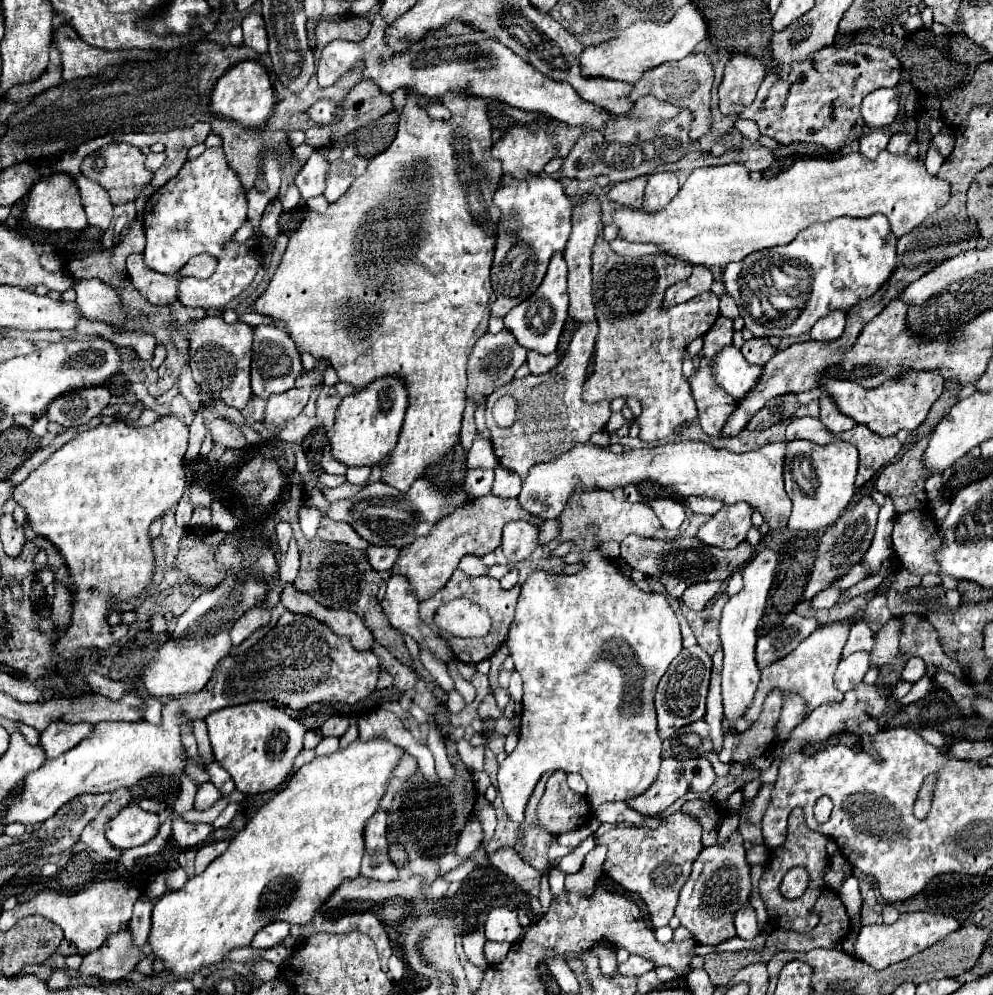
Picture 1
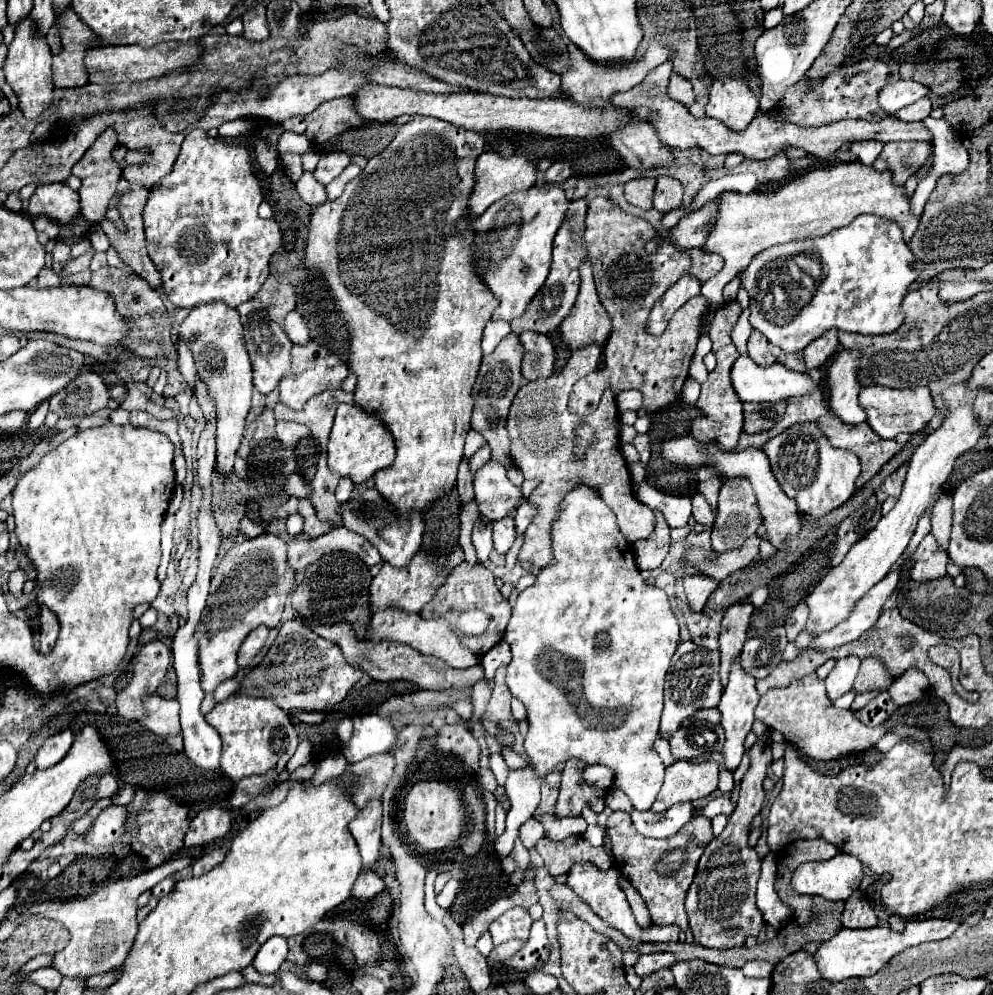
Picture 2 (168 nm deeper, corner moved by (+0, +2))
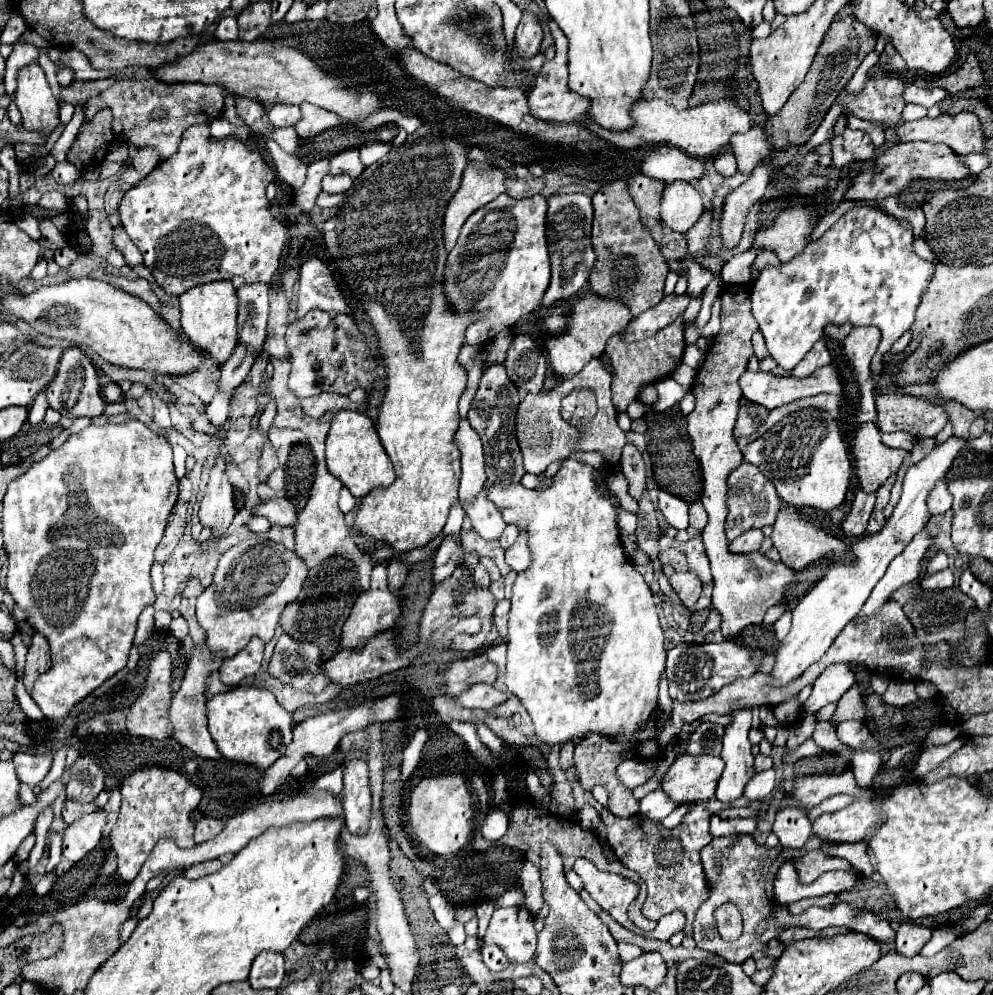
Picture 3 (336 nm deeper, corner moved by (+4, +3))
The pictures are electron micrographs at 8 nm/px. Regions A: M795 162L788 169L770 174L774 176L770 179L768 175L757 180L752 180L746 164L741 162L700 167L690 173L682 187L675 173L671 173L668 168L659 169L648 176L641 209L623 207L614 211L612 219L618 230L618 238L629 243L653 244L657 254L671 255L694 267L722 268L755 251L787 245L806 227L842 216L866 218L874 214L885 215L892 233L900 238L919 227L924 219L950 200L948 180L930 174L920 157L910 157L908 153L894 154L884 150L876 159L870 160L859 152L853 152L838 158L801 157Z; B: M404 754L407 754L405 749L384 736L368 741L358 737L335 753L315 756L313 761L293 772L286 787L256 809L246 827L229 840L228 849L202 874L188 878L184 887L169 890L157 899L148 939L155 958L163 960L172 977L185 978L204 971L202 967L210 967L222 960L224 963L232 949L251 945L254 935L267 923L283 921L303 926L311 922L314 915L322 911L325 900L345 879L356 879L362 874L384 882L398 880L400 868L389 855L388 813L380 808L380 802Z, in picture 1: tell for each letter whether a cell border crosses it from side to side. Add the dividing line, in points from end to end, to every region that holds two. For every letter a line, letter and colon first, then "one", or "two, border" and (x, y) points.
A: two, border (681, 187), (673, 199), (659, 210), (645, 211), (640, 209)
B: two, border (379, 807), (365, 823), (363, 831), (365, 851), (360, 861), (361, 873)

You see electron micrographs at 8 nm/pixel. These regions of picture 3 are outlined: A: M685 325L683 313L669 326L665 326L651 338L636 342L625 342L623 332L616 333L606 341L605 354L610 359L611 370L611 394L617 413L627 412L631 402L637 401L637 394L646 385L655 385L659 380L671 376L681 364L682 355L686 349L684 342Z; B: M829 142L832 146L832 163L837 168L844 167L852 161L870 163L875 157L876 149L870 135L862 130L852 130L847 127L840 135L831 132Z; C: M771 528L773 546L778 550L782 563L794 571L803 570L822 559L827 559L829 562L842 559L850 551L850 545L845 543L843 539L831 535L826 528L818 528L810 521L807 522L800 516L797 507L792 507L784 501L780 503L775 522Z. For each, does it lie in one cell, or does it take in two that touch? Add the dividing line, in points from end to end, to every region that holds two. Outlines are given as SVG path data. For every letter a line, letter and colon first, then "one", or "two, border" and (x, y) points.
A: one
B: one
C: one

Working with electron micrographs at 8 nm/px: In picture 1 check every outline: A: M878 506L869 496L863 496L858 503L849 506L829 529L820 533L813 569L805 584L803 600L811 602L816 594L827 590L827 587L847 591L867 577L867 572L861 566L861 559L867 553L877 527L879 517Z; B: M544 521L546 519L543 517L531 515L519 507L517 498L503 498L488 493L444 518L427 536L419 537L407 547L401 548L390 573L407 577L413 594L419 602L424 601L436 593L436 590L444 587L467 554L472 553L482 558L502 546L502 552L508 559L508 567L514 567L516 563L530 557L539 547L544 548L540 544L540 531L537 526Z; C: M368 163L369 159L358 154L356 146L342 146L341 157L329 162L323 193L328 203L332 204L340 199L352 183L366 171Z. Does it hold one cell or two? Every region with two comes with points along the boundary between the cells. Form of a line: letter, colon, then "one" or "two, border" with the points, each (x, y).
A: two, border (860, 564), (857, 563), (840, 577), (833, 586)
B: two, border (536, 525), (526, 520), (511, 520), (502, 530), (501, 545)
C: one

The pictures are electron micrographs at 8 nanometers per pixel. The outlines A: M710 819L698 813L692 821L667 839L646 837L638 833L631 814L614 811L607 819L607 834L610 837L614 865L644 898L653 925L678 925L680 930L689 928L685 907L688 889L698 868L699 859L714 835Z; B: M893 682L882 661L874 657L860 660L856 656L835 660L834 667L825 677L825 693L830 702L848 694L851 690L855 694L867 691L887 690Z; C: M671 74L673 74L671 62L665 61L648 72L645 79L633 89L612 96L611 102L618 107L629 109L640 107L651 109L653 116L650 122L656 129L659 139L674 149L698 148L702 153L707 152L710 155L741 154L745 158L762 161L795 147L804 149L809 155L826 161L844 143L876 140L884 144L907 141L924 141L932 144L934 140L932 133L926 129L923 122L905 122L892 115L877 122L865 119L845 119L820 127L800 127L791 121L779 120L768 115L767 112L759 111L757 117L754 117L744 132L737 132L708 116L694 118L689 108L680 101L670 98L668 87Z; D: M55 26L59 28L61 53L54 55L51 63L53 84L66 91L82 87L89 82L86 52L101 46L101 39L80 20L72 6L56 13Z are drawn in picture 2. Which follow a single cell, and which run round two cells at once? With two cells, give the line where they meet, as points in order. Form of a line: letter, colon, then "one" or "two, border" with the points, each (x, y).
A: one
B: two, border (861, 660), (851, 686), (852, 689)
C: one
D: one

